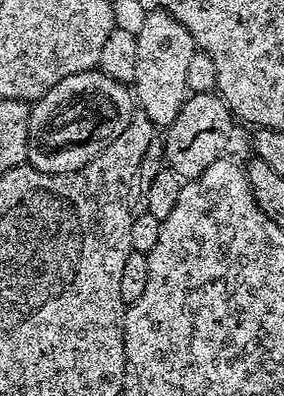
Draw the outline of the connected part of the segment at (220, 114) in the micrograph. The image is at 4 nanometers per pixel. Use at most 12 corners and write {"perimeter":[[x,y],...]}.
{"perimeter":[[213,91],[185,97],[164,128],[165,167],[198,176],[219,159],[232,113]]}

